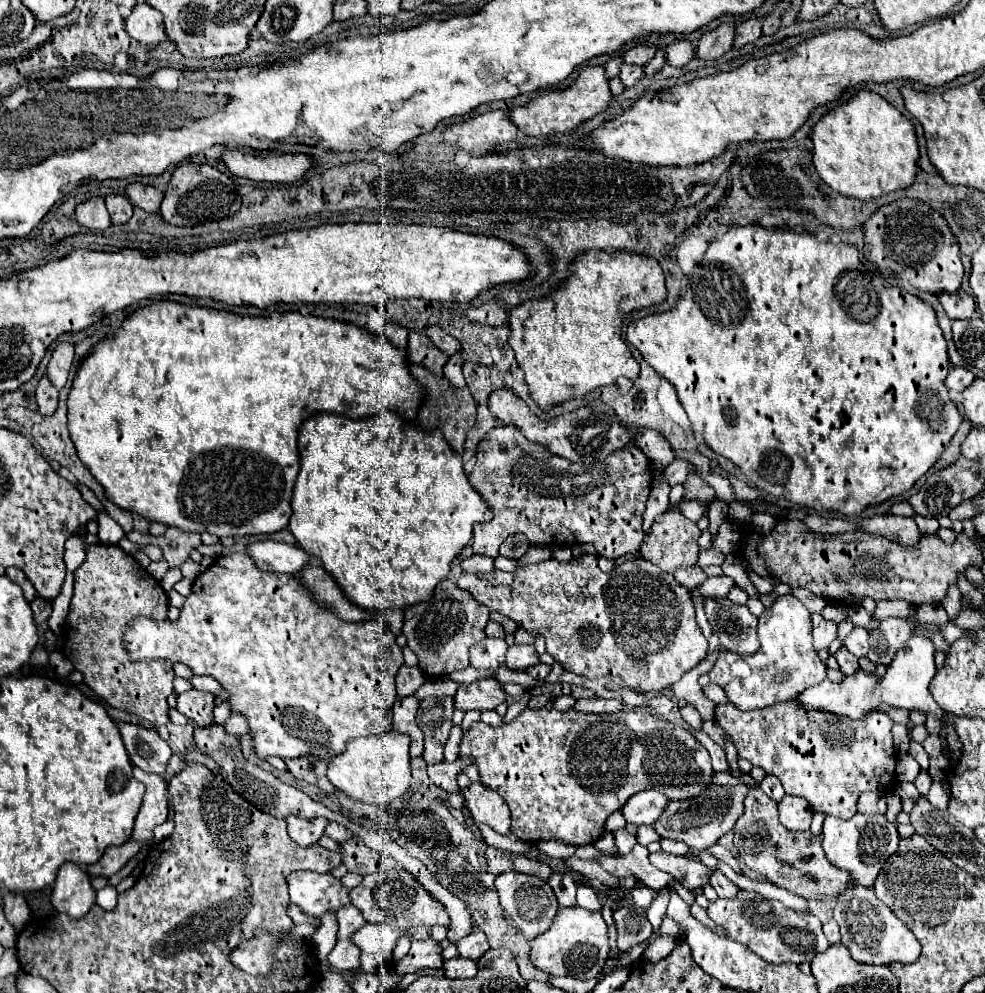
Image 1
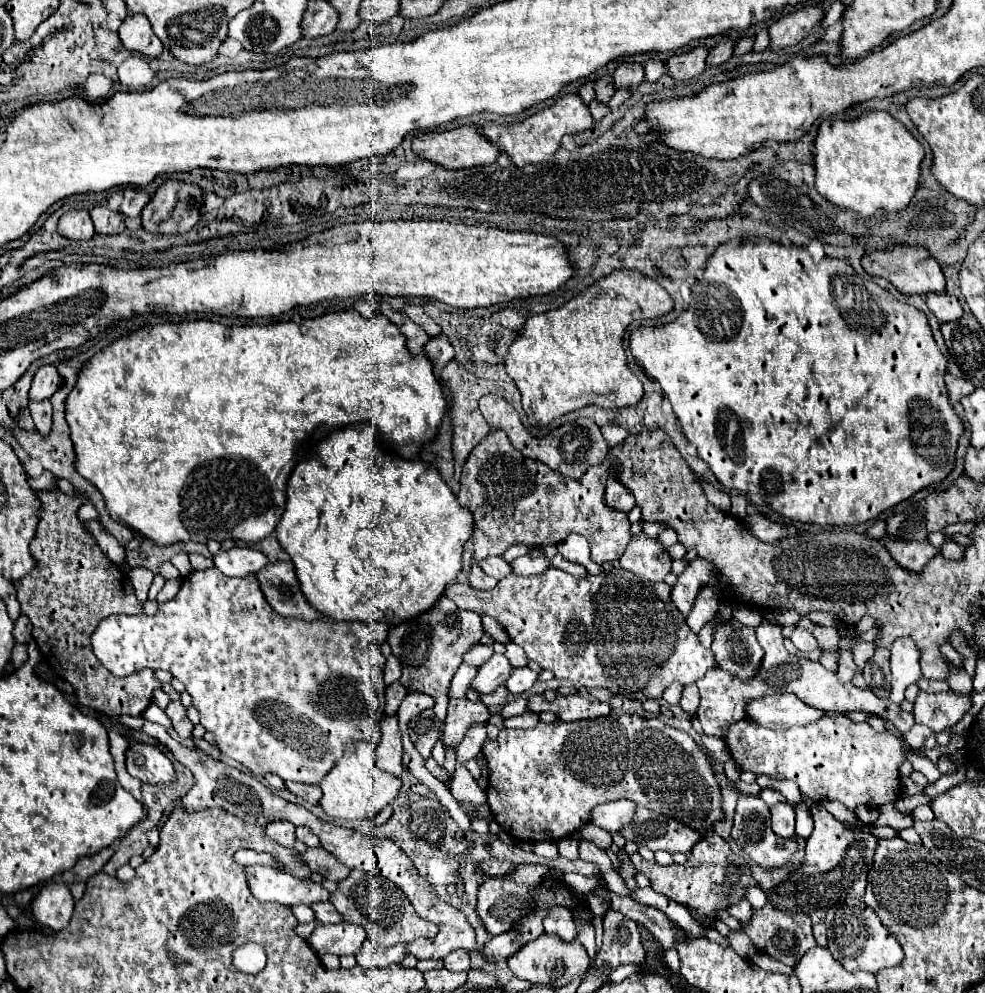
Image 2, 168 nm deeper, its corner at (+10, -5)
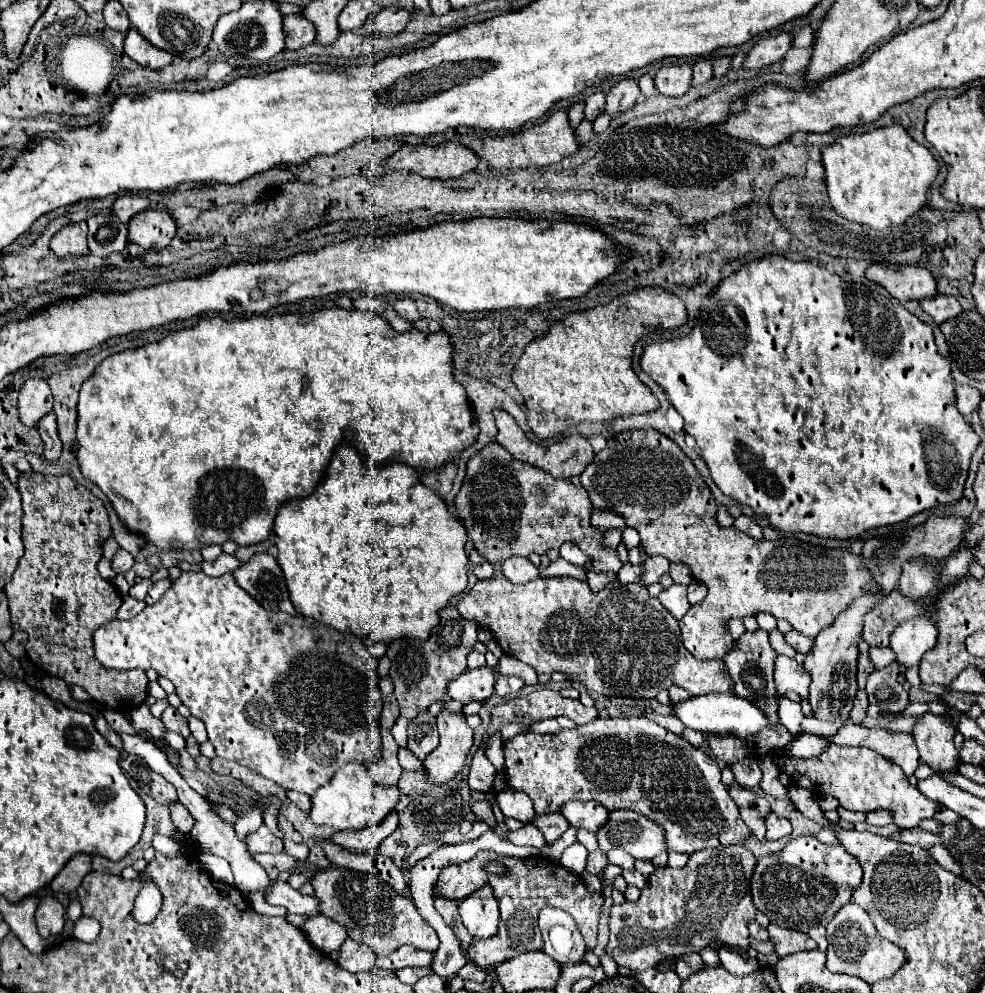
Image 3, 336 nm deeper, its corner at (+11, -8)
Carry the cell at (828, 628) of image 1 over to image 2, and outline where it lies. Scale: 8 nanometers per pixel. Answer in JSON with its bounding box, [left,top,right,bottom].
[790,629,818,651]

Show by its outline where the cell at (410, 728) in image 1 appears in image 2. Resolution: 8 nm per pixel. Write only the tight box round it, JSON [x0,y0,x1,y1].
[376,717,404,777]

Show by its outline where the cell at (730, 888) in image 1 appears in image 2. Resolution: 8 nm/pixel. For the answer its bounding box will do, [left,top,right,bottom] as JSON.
[728,899,754,923]

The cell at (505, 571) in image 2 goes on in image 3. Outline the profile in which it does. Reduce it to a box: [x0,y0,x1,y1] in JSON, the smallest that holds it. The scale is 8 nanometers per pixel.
[497,556,539,584]

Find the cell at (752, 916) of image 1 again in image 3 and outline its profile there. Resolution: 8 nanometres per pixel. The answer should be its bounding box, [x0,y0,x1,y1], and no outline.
[769,924,817,958]

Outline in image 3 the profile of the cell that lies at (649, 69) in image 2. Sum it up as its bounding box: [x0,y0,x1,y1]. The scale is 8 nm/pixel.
[639,74,657,98]

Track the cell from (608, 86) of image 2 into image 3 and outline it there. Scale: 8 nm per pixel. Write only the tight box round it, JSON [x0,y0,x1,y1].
[585,92,605,120]

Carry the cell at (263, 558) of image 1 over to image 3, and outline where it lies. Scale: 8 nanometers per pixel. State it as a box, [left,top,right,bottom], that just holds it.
[201,554,241,576]

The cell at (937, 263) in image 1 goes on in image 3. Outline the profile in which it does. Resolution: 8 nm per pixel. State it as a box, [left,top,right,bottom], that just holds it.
[885,268,937,304]

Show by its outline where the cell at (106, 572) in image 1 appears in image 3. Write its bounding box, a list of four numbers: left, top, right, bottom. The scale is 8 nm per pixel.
[5,474,147,712]

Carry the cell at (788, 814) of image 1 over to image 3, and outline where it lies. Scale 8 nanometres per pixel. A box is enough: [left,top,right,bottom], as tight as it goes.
[765,812,791,840]

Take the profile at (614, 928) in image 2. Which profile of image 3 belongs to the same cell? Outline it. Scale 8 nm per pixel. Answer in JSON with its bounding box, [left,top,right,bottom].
[605,844,755,972]

